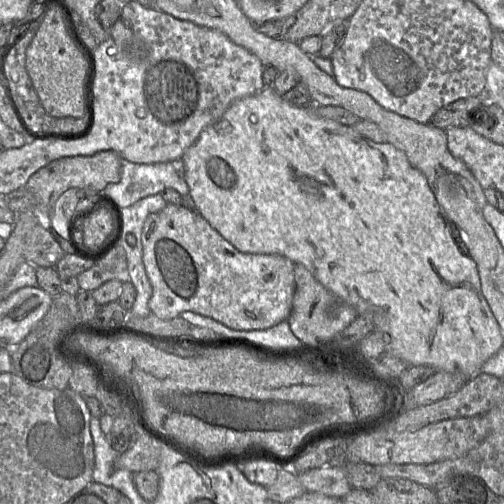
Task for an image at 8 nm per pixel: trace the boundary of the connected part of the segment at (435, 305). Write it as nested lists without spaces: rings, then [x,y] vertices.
[[[266,85],[260,92],[234,101],[223,113],[223,115],[214,123],[207,126],[199,135],[197,140],[185,150],[181,157],[184,164],[185,179],[189,186],[190,196],[194,201],[195,210],[204,217],[210,225],[229,241],[236,249],[243,253],[249,254],[278,254],[287,257],[293,263],[302,264],[325,288],[342,301],[352,306],[357,316],[370,320],[375,330],[379,330],[384,335],[387,345],[387,351],[392,355],[406,363],[408,366],[430,366],[434,371],[447,371],[459,373],[467,378],[472,379],[481,373],[482,365],[492,357],[502,346],[503,337],[501,335],[498,323],[493,316],[487,301],[481,292],[480,278],[477,265],[474,260],[460,252],[457,248],[451,234],[451,222],[446,216],[444,210],[438,204],[433,192],[431,191],[426,177],[420,170],[415,168],[406,157],[405,153],[396,148],[389,142],[376,143],[358,134],[351,126],[340,124],[334,120],[323,118],[313,110],[314,105],[297,107],[288,103],[281,95],[279,95],[271,85]]]

